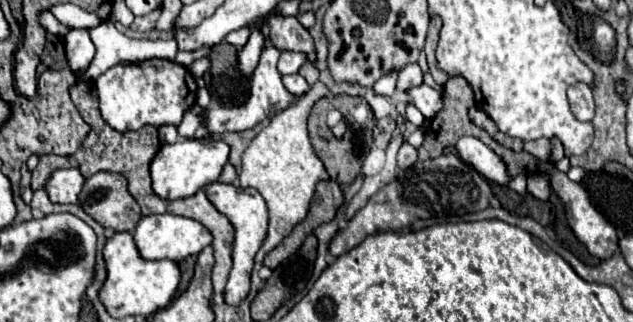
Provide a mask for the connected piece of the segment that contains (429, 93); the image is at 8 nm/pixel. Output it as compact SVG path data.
M418 85L406 93L410 95L412 103L422 111L426 119L432 119L442 109L442 95L428 85Z

